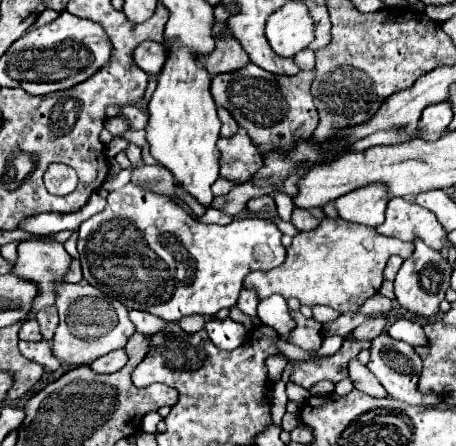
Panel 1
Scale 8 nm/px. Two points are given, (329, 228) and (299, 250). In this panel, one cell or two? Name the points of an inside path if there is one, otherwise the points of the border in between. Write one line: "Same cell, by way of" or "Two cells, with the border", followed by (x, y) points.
Same cell, by way of (316, 237)

